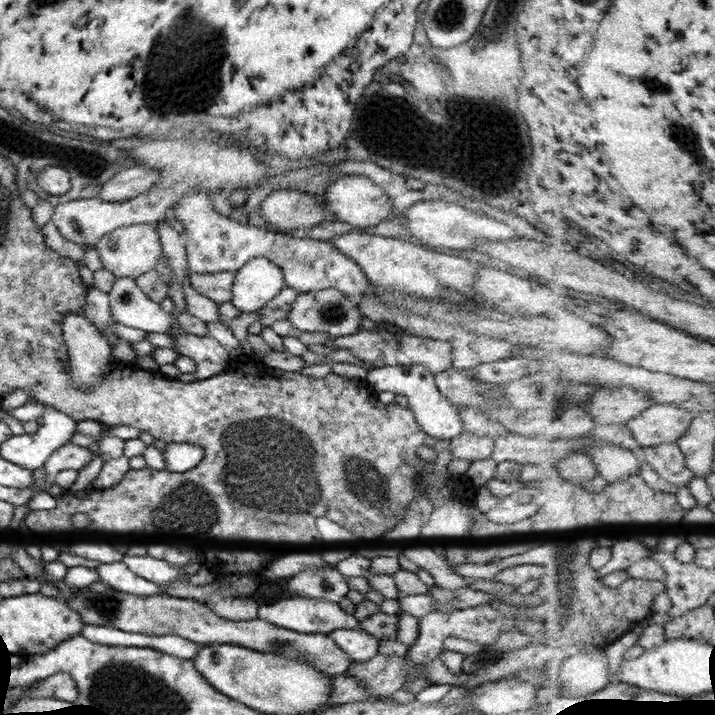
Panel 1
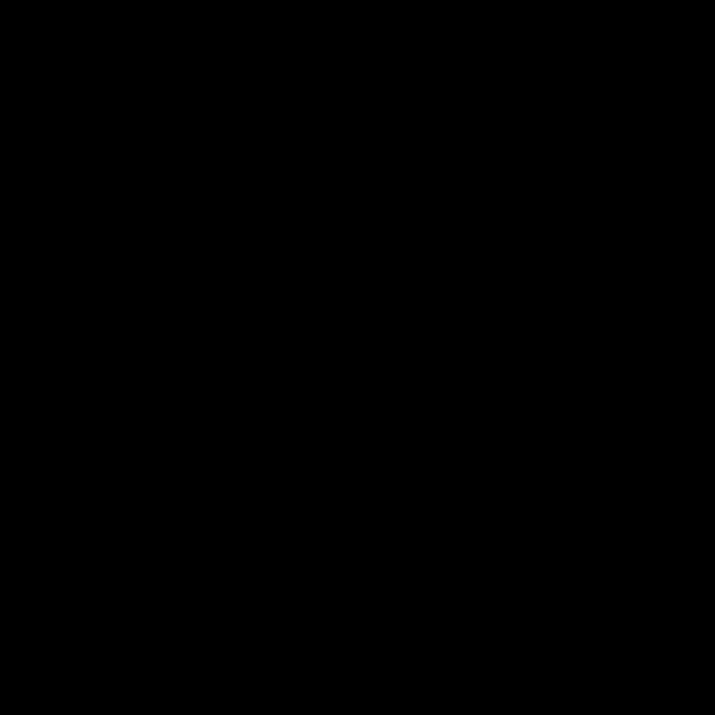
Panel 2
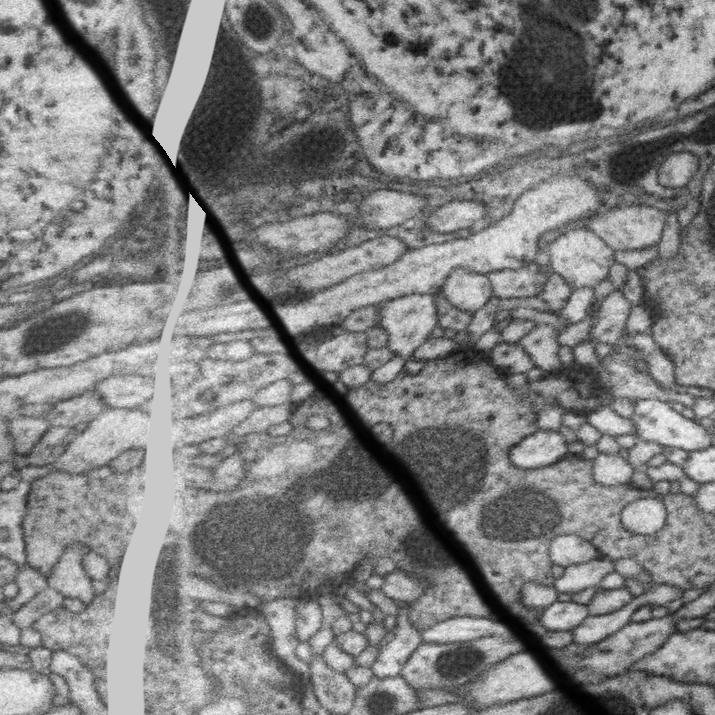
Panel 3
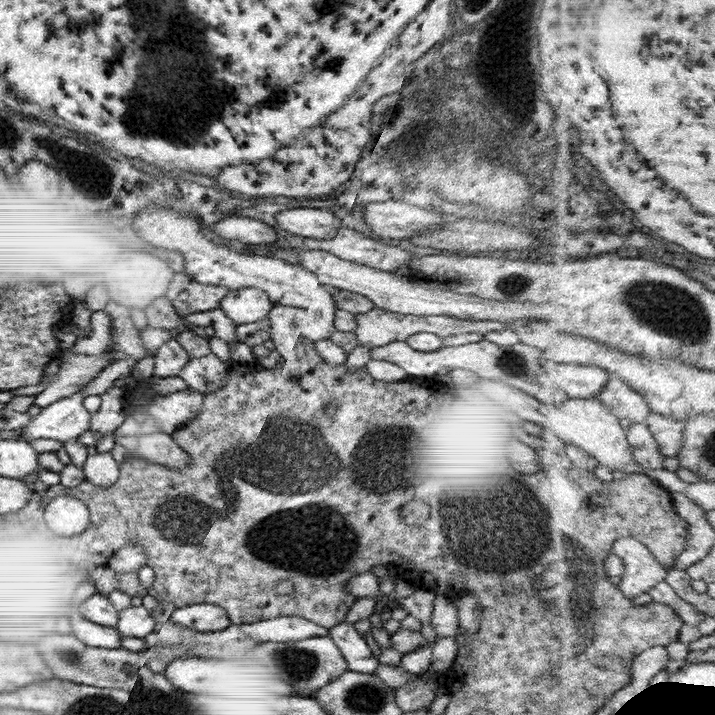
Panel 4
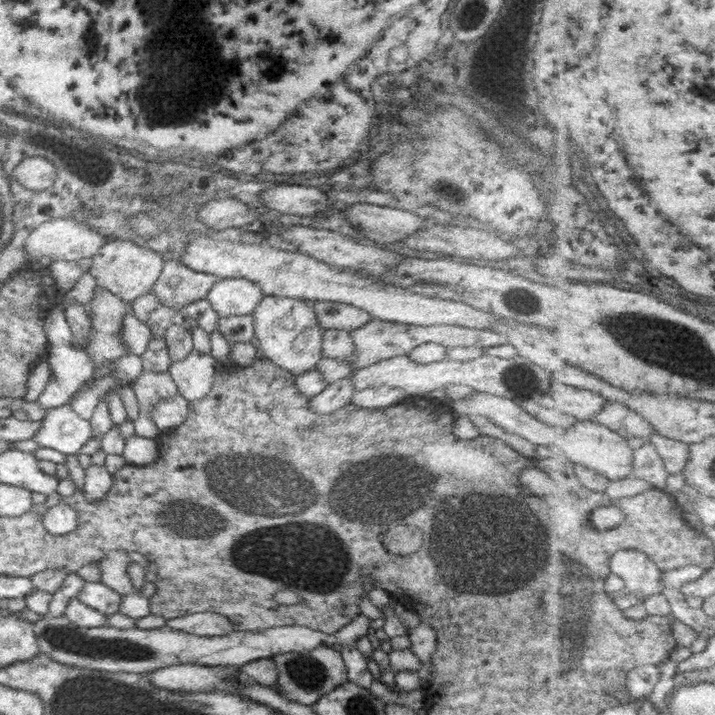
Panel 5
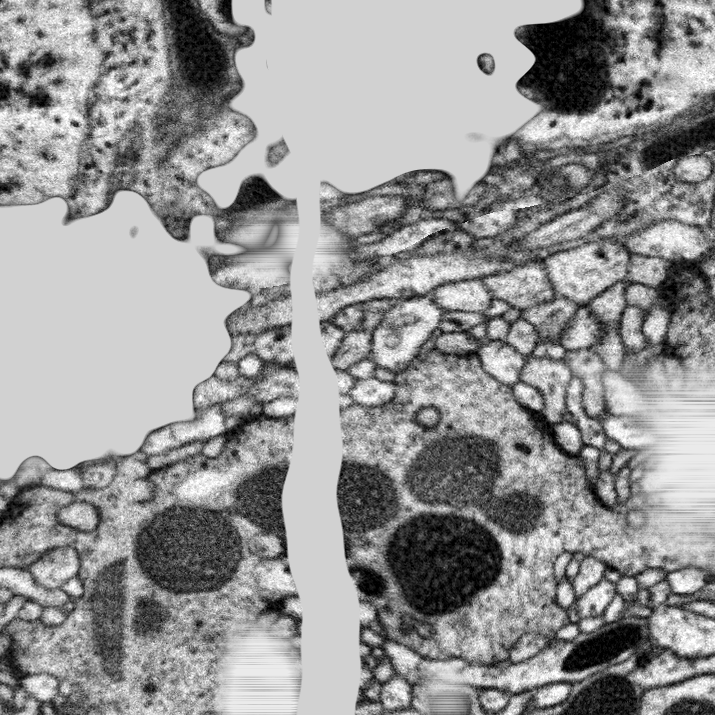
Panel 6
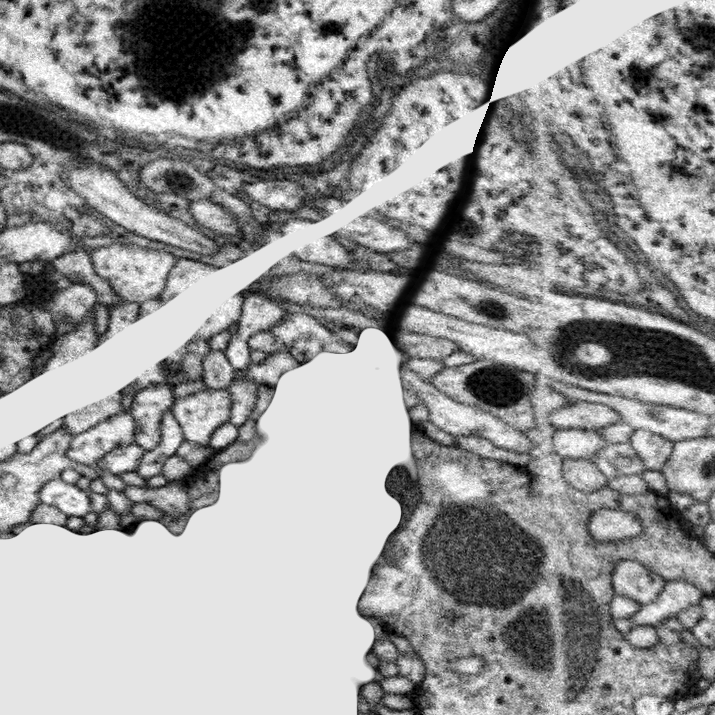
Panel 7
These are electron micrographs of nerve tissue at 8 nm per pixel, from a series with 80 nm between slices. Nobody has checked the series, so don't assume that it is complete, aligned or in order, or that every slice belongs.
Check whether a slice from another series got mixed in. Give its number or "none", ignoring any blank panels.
none

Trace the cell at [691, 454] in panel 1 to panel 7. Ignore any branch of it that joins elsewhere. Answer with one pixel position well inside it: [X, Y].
[655, 451]

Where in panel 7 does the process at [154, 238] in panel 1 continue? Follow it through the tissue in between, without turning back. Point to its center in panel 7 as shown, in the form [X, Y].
[137, 275]

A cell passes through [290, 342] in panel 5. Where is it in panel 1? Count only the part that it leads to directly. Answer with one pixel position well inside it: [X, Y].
[329, 311]

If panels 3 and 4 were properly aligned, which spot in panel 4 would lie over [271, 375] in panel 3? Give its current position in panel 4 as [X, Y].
[473, 359]

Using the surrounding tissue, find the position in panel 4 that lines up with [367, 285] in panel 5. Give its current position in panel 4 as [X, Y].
[366, 279]

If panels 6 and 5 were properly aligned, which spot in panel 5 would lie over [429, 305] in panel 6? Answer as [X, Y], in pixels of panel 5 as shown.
[261, 311]

